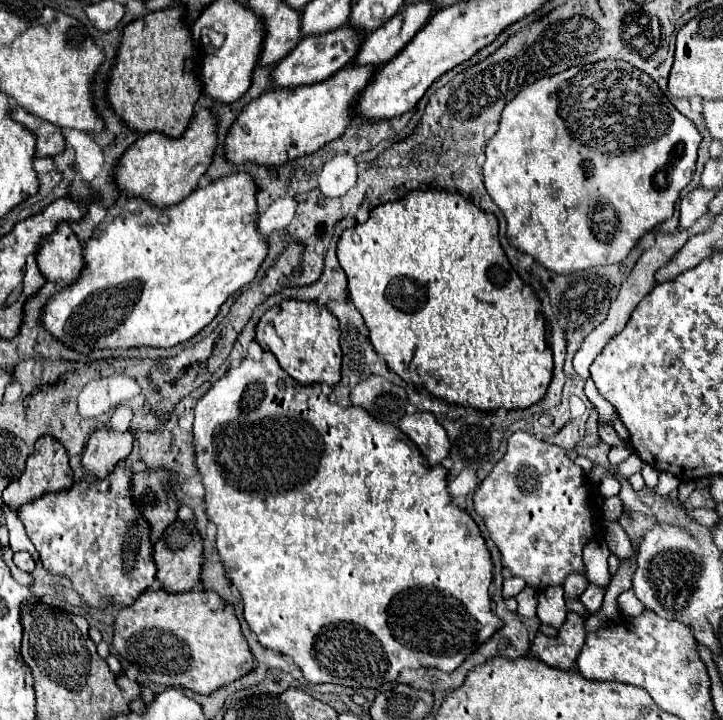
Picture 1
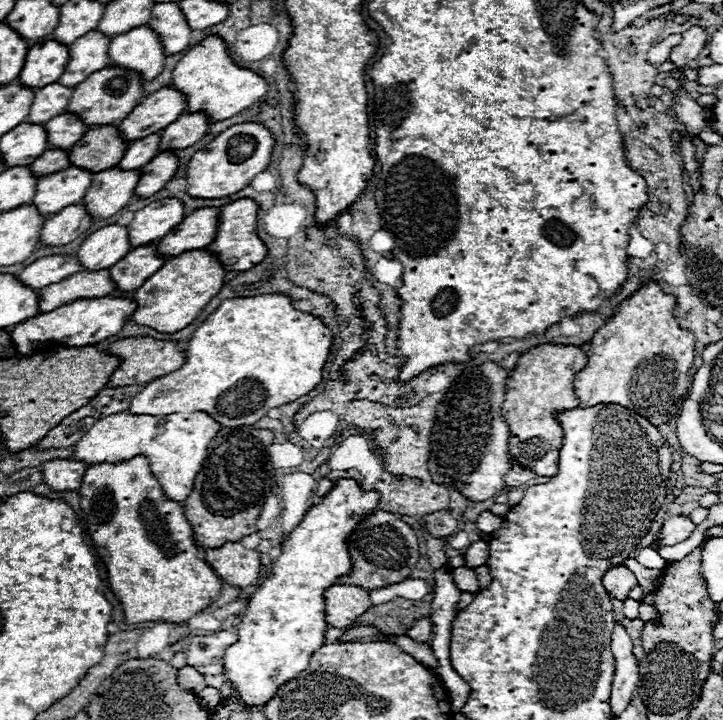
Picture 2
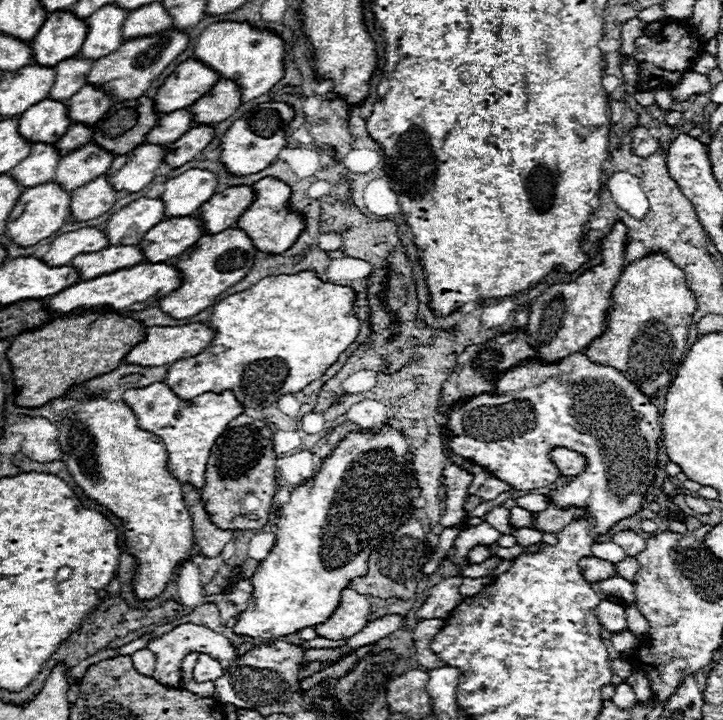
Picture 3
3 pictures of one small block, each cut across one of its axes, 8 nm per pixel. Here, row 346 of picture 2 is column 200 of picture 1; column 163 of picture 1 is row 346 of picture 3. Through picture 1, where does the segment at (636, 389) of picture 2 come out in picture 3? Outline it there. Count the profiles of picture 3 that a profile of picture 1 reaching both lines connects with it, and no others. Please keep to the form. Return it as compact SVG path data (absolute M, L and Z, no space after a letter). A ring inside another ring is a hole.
M660 252L644 254L622 270L612 288L604 332L592 340L584 354L592 362L618 368L650 396L674 380L686 352L688 326L692 324L694 310L696 298L686 284L684 272Z

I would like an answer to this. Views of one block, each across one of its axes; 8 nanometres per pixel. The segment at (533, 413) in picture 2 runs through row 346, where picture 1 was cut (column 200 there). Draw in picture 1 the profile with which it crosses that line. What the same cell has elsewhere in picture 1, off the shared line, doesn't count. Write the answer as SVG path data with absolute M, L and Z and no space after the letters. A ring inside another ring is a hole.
M176 520L166 528L162 538L154 544L154 562L158 568L158 580L162 582L162 588L168 592L188 592L198 586L200 574L202 574L202 562L204 562L204 544L202 536L196 528L196 522L182 522Z

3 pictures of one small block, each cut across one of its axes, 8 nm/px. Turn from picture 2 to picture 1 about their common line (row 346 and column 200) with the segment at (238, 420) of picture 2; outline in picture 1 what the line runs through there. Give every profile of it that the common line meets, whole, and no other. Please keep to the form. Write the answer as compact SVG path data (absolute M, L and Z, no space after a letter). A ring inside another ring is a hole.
M236 172L196 188L186 200L166 208L152 206L144 198L120 200L108 208L92 240L84 244L86 266L80 278L44 306L44 328L84 354L92 348L172 348L190 340L216 318L228 296L254 280L268 254L268 242L258 232L256 192L254 176Z

